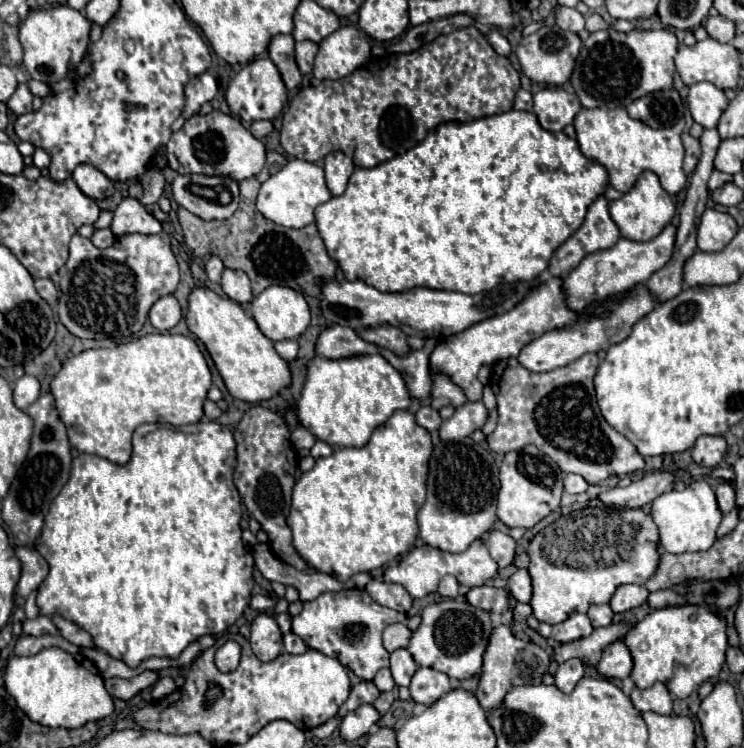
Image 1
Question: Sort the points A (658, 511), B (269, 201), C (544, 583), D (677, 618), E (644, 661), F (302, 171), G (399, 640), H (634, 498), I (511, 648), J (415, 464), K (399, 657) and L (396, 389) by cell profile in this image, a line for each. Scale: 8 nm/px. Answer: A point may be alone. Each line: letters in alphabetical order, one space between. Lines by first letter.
A
B F
C
D E
G
H
I
J
K
L

